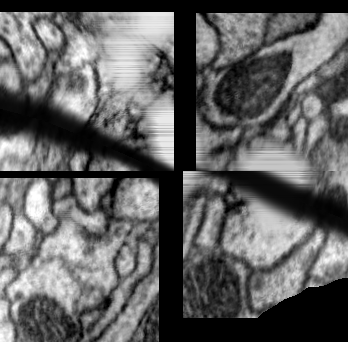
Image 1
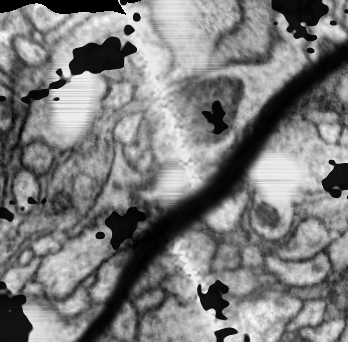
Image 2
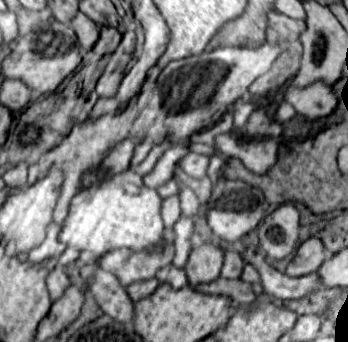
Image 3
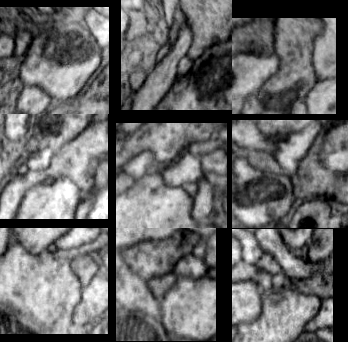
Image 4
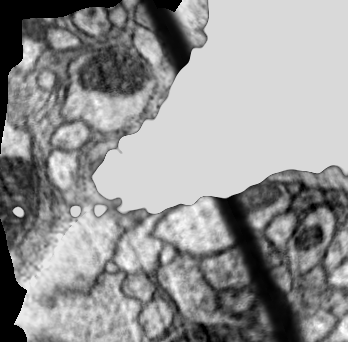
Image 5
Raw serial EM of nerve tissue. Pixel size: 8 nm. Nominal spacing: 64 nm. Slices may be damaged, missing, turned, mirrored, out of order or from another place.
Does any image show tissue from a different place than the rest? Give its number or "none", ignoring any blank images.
none

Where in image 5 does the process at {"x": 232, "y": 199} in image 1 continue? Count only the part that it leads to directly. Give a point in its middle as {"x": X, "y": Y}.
{"x": 239, "y": 303}

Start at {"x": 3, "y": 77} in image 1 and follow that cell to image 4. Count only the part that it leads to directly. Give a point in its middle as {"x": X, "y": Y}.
{"x": 2, "y": 48}

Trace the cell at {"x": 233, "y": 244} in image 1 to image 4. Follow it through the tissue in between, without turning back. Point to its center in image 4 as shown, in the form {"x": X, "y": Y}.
{"x": 199, "y": 308}

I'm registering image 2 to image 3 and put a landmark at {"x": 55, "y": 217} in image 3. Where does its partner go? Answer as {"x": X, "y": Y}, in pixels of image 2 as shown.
{"x": 88, "y": 275}

